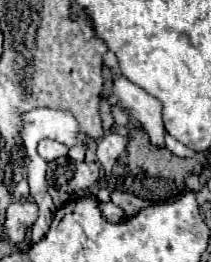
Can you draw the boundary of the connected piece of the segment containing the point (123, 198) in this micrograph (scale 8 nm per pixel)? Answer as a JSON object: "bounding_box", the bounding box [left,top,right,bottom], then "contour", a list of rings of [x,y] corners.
{"bounding_box":[112,192,142,216],"contour":[[[112,192],[112,202],[114,202],[116,206],[120,206],[120,208],[126,212],[126,216],[132,216],[132,214],[136,214],[136,212],[142,210],[142,200],[136,198],[134,194]]]}

